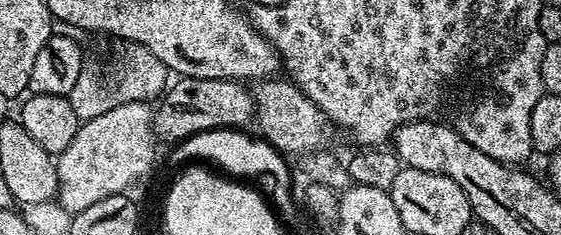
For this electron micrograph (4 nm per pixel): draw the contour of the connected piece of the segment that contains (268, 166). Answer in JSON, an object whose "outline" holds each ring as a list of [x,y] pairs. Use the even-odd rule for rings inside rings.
{"outline":[[[228,127],[220,130],[207,130],[183,139],[173,150],[172,158],[176,162],[196,160],[199,157],[220,164],[232,176],[256,176],[262,174],[273,179],[270,197],[273,207],[283,216],[292,216],[298,211],[298,205],[292,197],[291,169],[285,157],[263,138],[252,138],[245,131]],[[232,173],[232,174],[231,174]],[[238,174],[238,175],[236,175]],[[283,213],[283,214],[282,214]]]}

